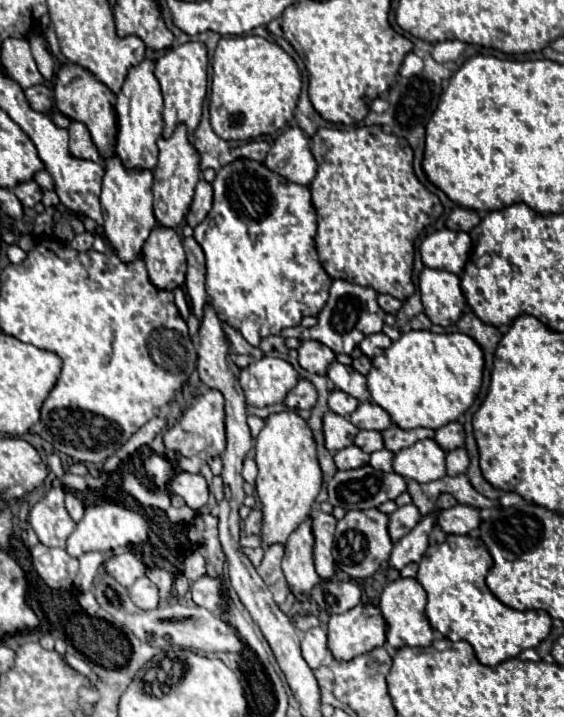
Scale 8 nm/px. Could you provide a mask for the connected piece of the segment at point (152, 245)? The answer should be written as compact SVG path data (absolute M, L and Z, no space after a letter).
M157 224L143 246L143 258L149 278L157 288L173 290L185 284L185 250L181 236L173 228Z

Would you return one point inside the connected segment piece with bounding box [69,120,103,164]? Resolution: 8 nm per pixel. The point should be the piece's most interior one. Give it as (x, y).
(82, 146)

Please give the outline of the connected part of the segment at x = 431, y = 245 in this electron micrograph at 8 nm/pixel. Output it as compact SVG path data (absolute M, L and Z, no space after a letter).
M445 228L445 230L429 234L423 240L419 252L425 266L447 270L461 276L465 262L469 258L471 246L473 242L467 232L453 232Z

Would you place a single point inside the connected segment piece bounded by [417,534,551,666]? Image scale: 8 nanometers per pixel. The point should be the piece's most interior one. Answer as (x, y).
(459, 605)

